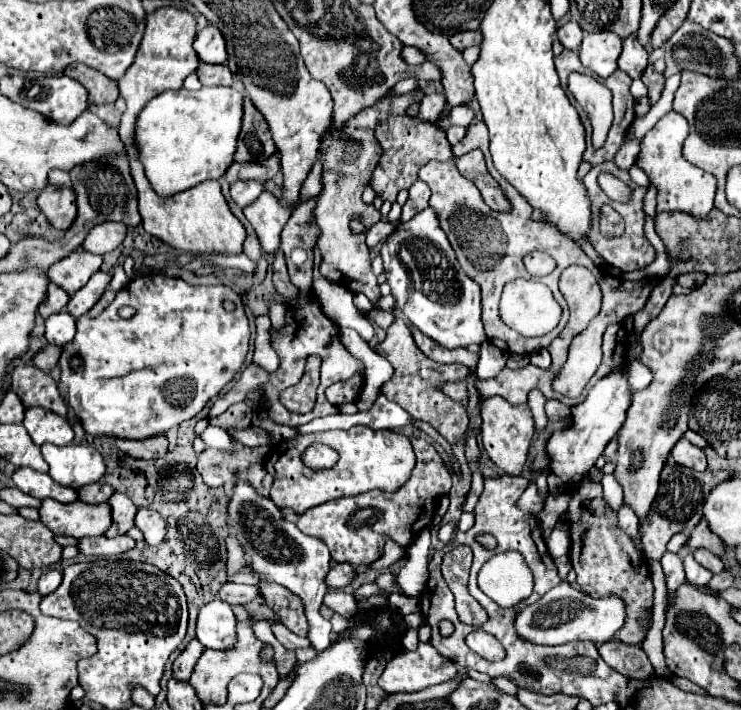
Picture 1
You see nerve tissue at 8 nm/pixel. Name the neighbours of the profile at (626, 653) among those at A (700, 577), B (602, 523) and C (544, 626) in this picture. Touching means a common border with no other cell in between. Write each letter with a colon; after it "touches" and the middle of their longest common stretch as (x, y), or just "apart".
A: apart
B: touches (625, 643)
C: touches (604, 641)

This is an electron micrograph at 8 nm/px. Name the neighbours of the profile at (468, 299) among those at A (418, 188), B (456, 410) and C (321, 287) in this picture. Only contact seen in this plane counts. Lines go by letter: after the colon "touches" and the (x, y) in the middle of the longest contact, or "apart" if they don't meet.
A: touches (413, 215)
B: touches (405, 319)
C: apart

